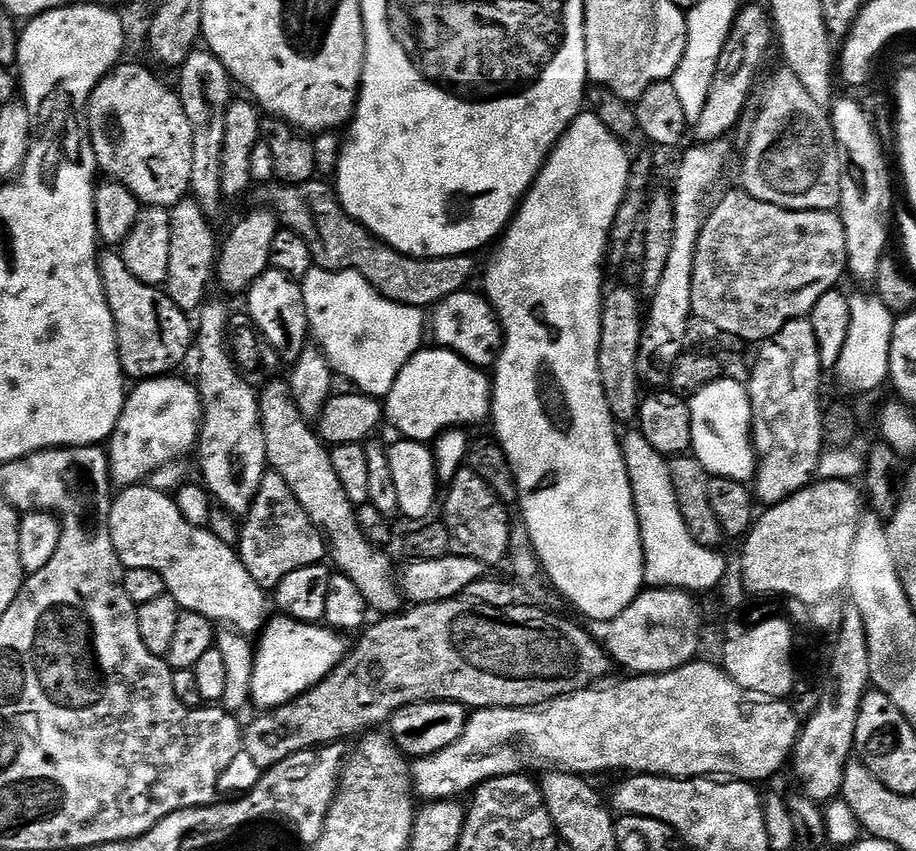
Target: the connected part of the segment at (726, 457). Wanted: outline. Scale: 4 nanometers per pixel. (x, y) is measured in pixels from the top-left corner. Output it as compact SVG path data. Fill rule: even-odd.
M721 378L710 386L698 390L698 394L691 397L692 409L692 446L691 455L708 471L709 477L721 476L731 480L751 481L756 474L758 457L752 442L752 402L748 397L748 389L736 380Z

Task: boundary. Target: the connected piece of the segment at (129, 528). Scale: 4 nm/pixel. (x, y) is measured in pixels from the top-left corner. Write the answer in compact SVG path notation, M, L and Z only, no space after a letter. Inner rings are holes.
M125 487L113 499L110 534L116 553L120 555L120 563L125 569L158 570L168 587L167 595L174 597L185 612L202 614L217 625L242 632L249 638L263 632L270 616L270 600L269 597L268 600L264 597L267 596L265 589L261 588L258 582L254 582L254 578L250 578L250 570L246 570L246 566L240 560L239 551L222 542L221 538L216 537L208 528L190 526L190 522L182 518L182 510L178 510L171 495L167 496L156 488L146 487Z

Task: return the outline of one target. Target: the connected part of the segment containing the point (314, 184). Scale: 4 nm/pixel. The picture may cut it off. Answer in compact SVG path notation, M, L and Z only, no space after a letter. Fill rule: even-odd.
M313 178L301 184L284 184L269 187L267 207L275 212L281 225L285 229L293 231L305 240L306 246L312 255L312 263L315 267L325 268L327 272L351 272L362 274L376 287L388 300L399 304L405 304L411 308L428 310L443 300L453 299L472 280L476 272L475 255L471 256L447 256L446 258L430 258L418 260L414 256L407 256L398 250L394 250L383 240L379 240L370 230L366 230L340 205L336 197L335 187L331 183L323 184L323 179Z

